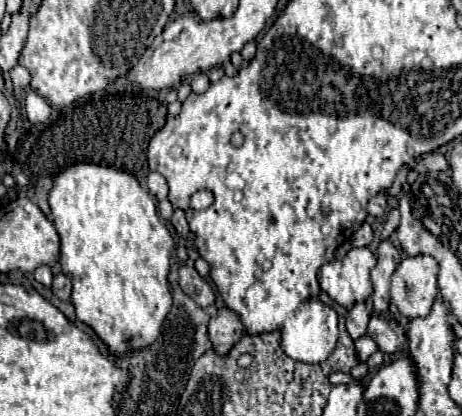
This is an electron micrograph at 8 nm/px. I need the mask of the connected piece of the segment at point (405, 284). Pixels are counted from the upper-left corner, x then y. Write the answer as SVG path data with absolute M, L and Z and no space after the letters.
M431 255L405 257L391 275L391 301L409 319L429 315L437 293L437 263Z

